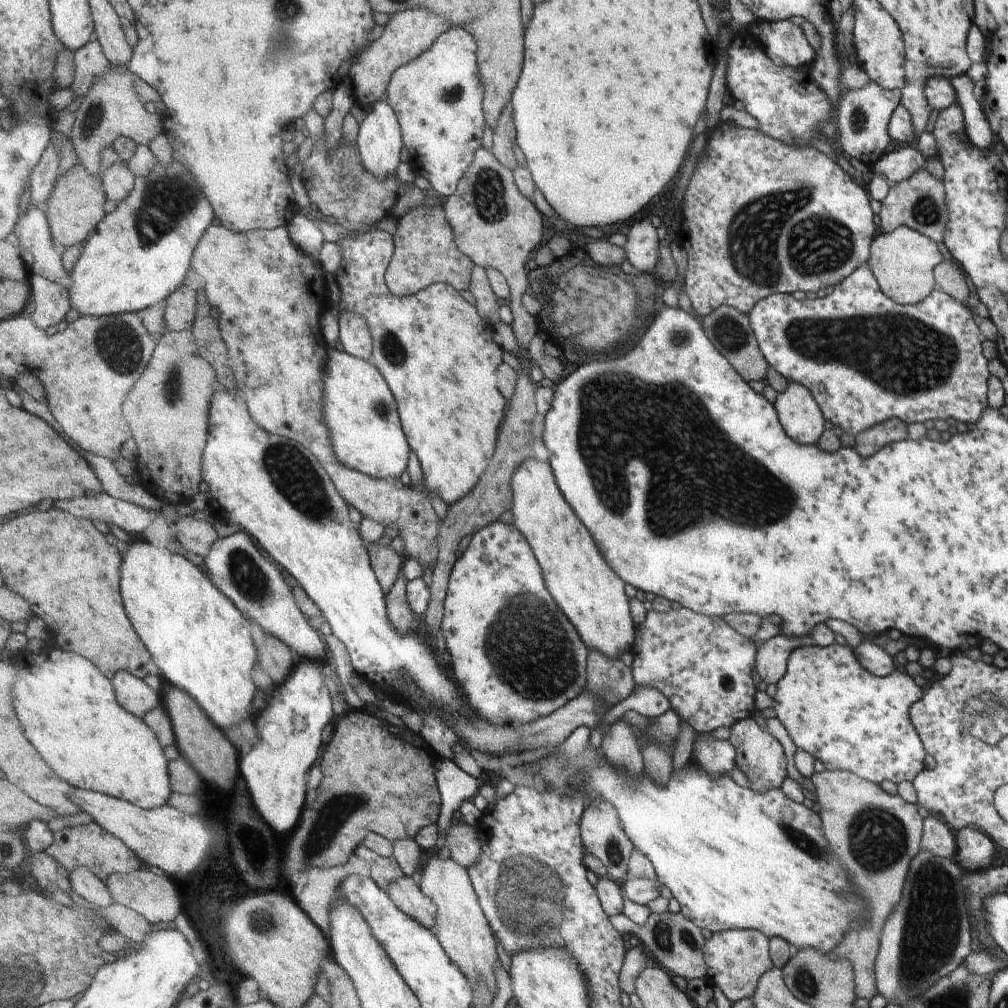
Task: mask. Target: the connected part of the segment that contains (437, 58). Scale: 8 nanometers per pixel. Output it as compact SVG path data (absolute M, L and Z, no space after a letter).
M451 27L435 41L435 44L417 60L395 71L389 88L389 104L398 114L403 131L403 140L411 154L411 168L415 176L423 176L432 190L441 198L450 197L458 189L459 181L475 160L475 155L483 146L486 111L486 93L480 73L478 42L465 27Z

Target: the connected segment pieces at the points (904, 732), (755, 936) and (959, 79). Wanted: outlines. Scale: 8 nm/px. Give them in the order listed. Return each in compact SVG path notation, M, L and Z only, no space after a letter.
M833 642L826 647L818 647L817 645L807 645L806 647L797 647L792 650L786 661L786 674L776 684L775 696L773 700L773 712L775 718L779 720L781 726L785 728L789 738L797 749L810 754L814 759L821 760L821 762L829 769L838 769L839 771L847 771L853 773L855 776L861 777L866 781L878 785L881 781L892 782L898 785L900 782L911 782L916 774L919 774L923 768L923 758L925 758L925 751L922 742L919 740L918 734L915 732L913 725L909 722L908 708L910 704L918 701L922 697L923 690L913 681L907 673L901 673L895 668L884 677L876 677L870 672L867 672L856 660L852 649L847 645L838 645Z
M729 929L715 933L707 940L705 950L707 979L721 990L731 1004L749 999L762 974L773 968L773 960L769 955L769 939L756 930Z
M962 74L948 79L955 93L956 105L962 112L964 134L971 145L978 149L987 150L996 140L990 131L980 102L971 95L972 80Z

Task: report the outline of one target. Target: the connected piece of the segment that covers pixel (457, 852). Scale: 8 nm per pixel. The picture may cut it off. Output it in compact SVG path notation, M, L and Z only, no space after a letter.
M450 824L445 828L444 846L449 851L449 858L462 867L473 866L481 854L481 845L475 825Z

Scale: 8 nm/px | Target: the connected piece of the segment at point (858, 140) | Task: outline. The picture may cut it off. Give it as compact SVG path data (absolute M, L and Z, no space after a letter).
M870 80L864 87L843 92L835 104L833 121L839 134L841 153L853 157L871 168L877 162L891 137L887 134L887 125L893 109L899 105L900 90L888 91Z

